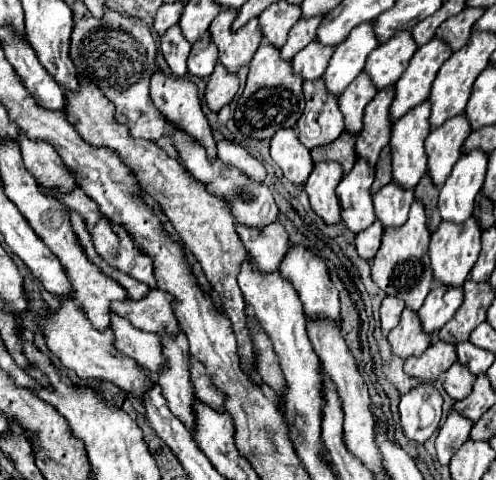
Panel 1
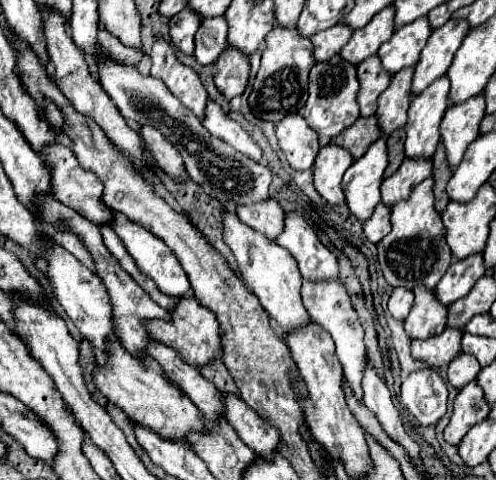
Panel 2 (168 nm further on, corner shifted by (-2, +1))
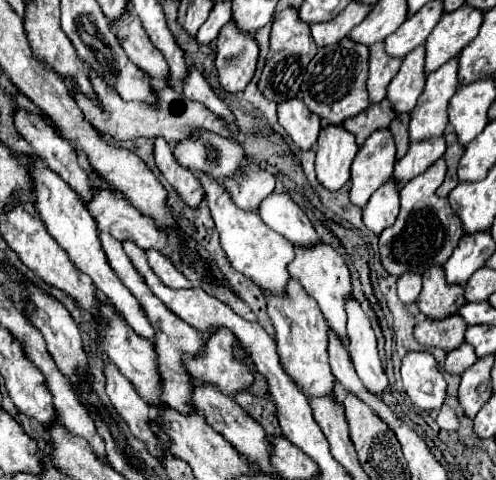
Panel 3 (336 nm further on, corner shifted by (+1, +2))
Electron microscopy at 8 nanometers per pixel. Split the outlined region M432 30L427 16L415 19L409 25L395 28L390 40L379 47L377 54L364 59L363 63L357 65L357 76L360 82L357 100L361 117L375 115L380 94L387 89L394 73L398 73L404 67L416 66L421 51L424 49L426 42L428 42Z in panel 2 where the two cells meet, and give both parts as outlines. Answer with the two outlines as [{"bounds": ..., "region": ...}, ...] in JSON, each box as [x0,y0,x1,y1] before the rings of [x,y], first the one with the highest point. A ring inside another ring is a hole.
[{"bounds":[377,16,432,75],"region":[[[427,16],[395,28],[390,40],[383,43],[377,52],[381,65],[392,75],[404,67],[416,66],[432,30]]]},{"bounds":[357,54,392,117],"region":[[[374,54],[357,65],[357,76],[360,82],[357,96],[361,117],[375,115],[380,94],[387,89],[392,74],[381,65],[380,56]]]}]

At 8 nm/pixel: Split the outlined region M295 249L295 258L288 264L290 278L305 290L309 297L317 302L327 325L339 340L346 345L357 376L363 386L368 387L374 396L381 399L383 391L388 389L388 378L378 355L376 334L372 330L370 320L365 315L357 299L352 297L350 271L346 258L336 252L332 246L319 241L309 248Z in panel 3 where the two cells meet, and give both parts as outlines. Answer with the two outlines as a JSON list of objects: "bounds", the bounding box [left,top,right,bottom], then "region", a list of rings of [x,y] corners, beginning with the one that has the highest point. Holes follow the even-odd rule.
[{"bounds":[288,241,353,345],"region":[[[319,241],[319,244],[313,245],[313,247],[294,247],[294,249],[295,258],[288,264],[290,278],[295,279],[305,293],[313,298],[314,302],[317,302],[330,331],[337,335],[343,345],[348,344],[346,302],[353,297],[346,258],[323,241]]]},{"bounds":[346,299,388,399],"region":[[[349,299],[346,302],[347,323],[346,330],[348,333],[348,344],[346,348],[350,354],[351,361],[357,376],[361,379],[363,386],[368,387],[369,391],[374,396],[381,399],[383,391],[388,389],[388,378],[385,374],[384,367],[381,366],[382,362],[378,355],[376,334],[372,330],[370,320],[365,315],[361,305],[357,299]]]}]

